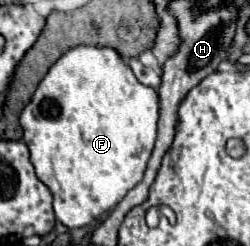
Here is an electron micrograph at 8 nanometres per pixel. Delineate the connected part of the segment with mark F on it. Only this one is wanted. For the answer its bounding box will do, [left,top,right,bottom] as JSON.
[20,46,158,228]

